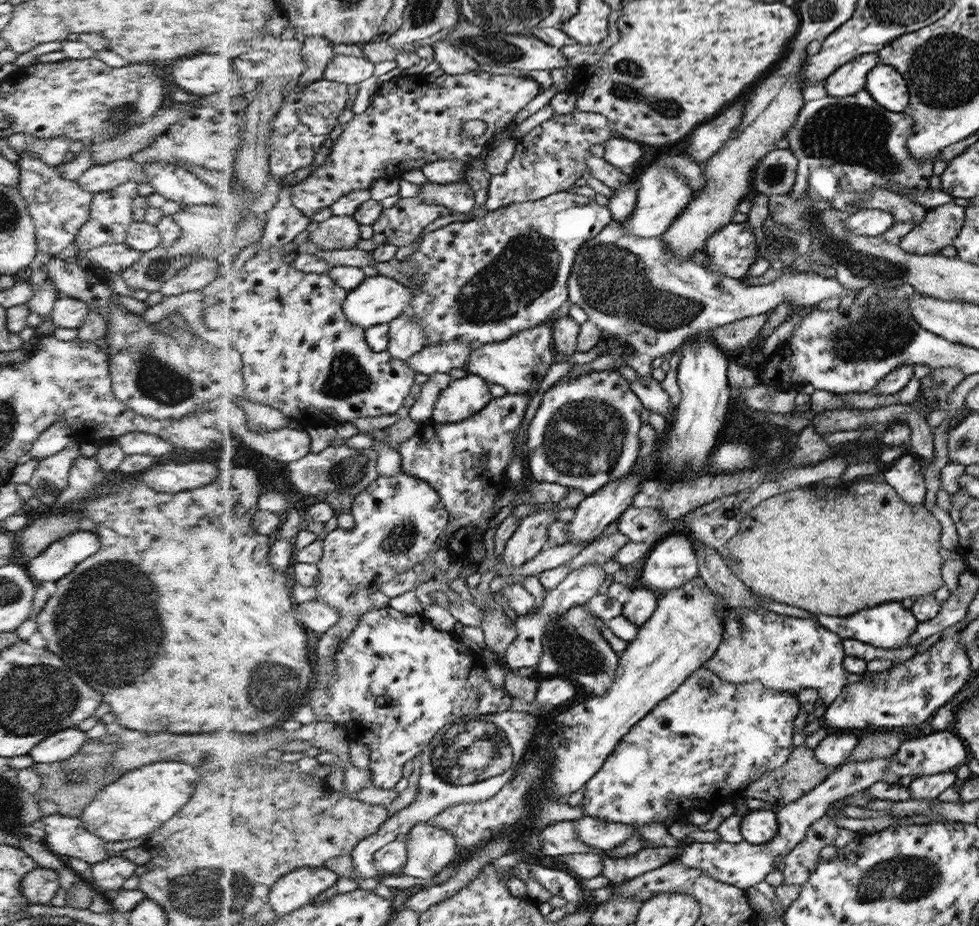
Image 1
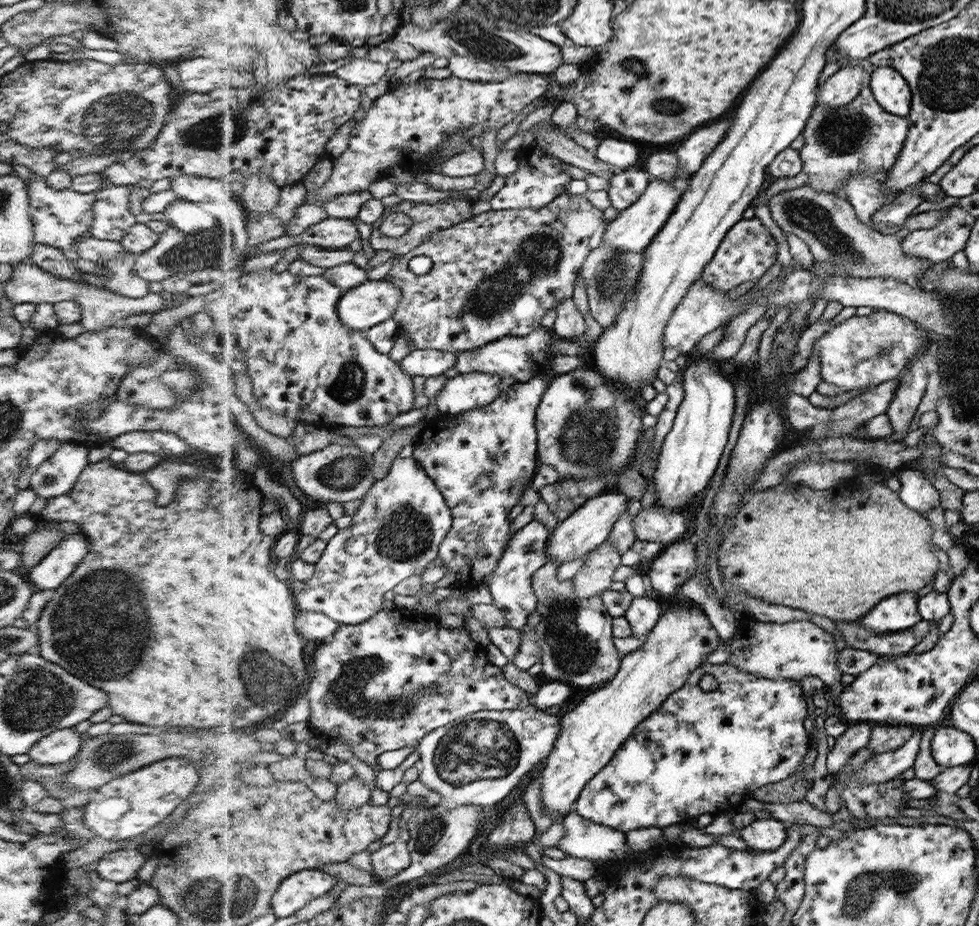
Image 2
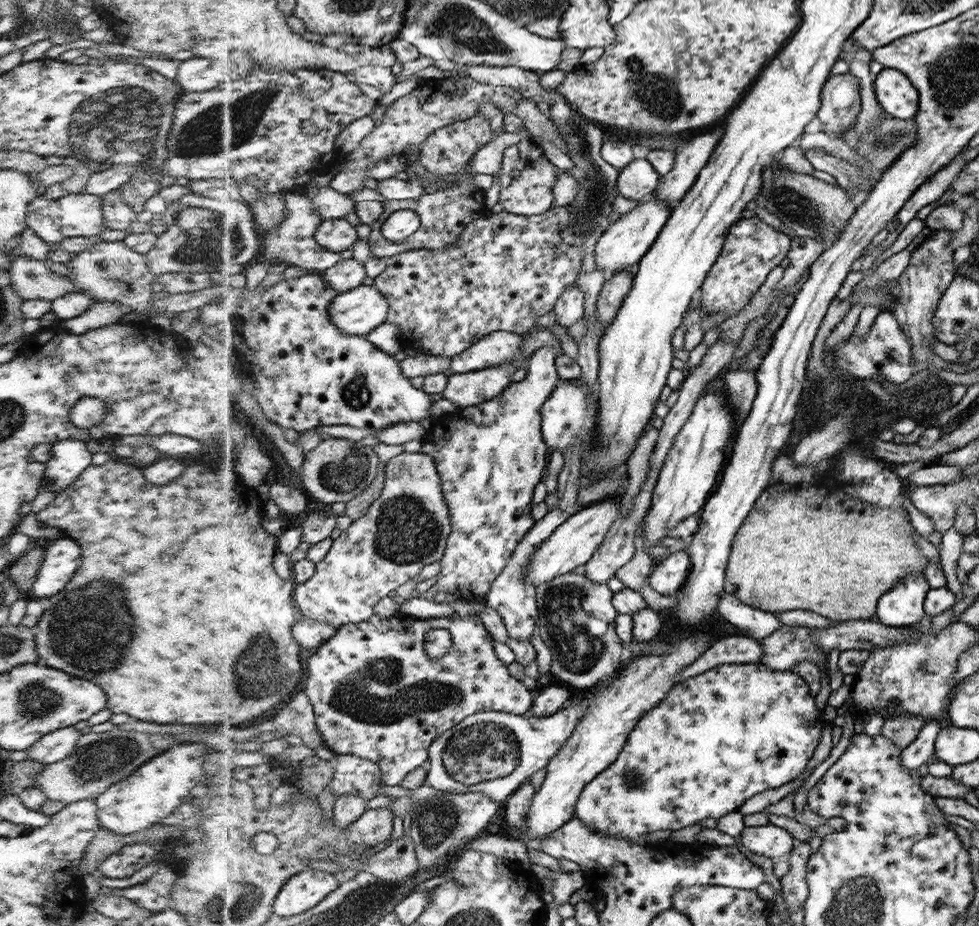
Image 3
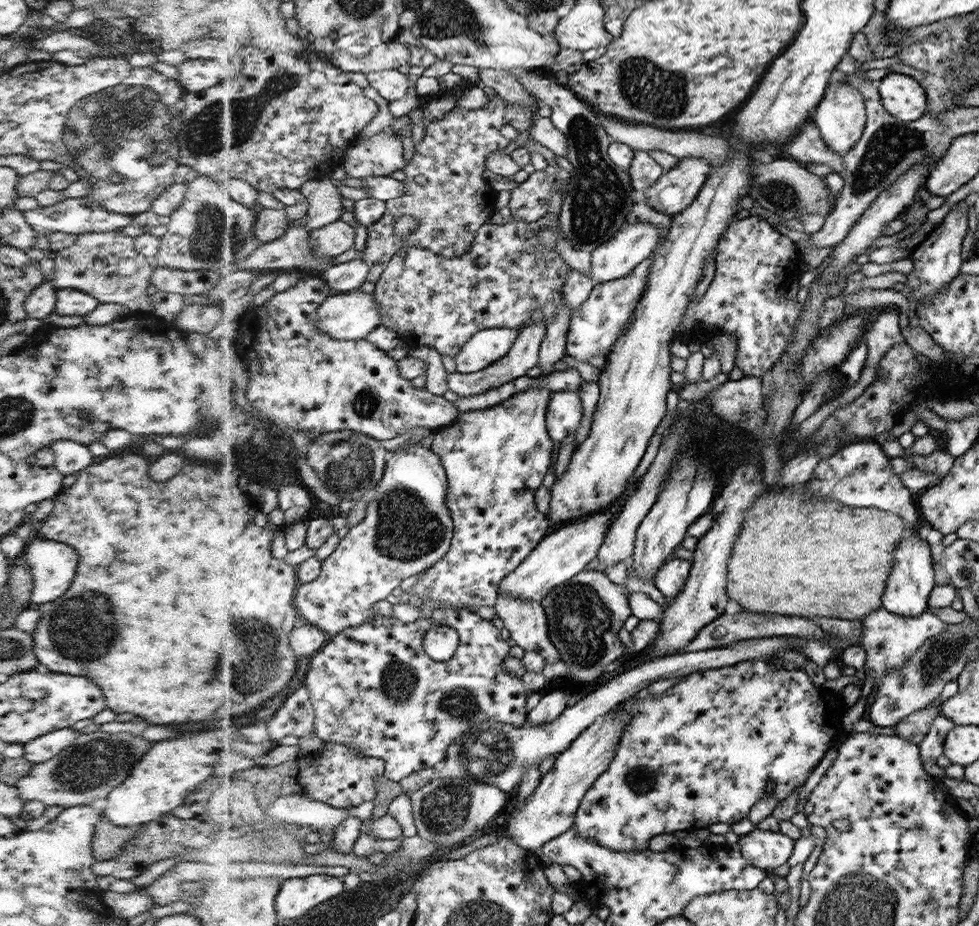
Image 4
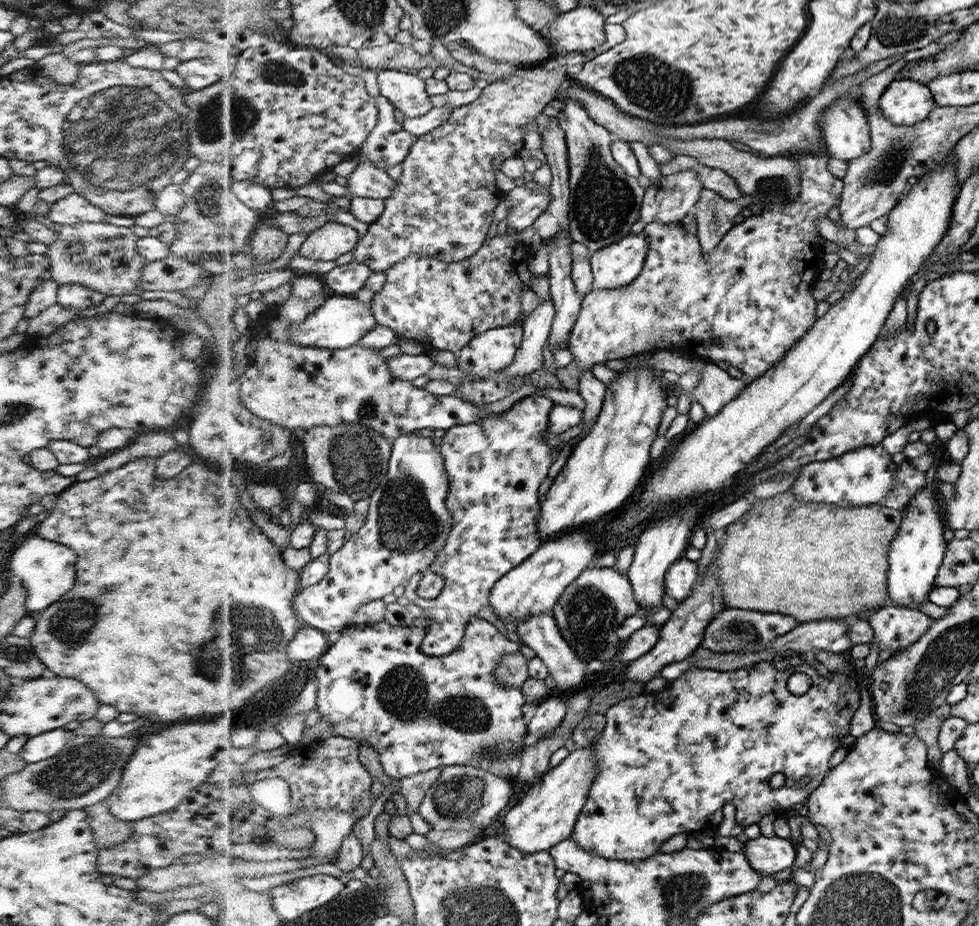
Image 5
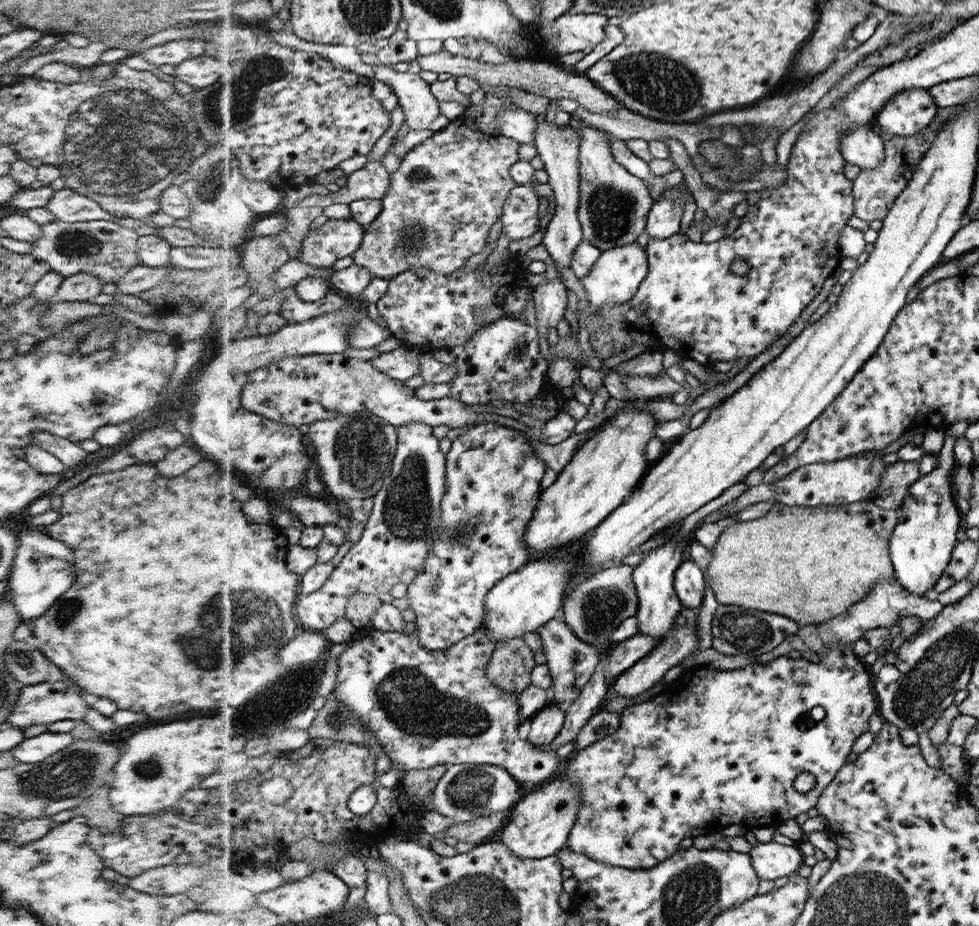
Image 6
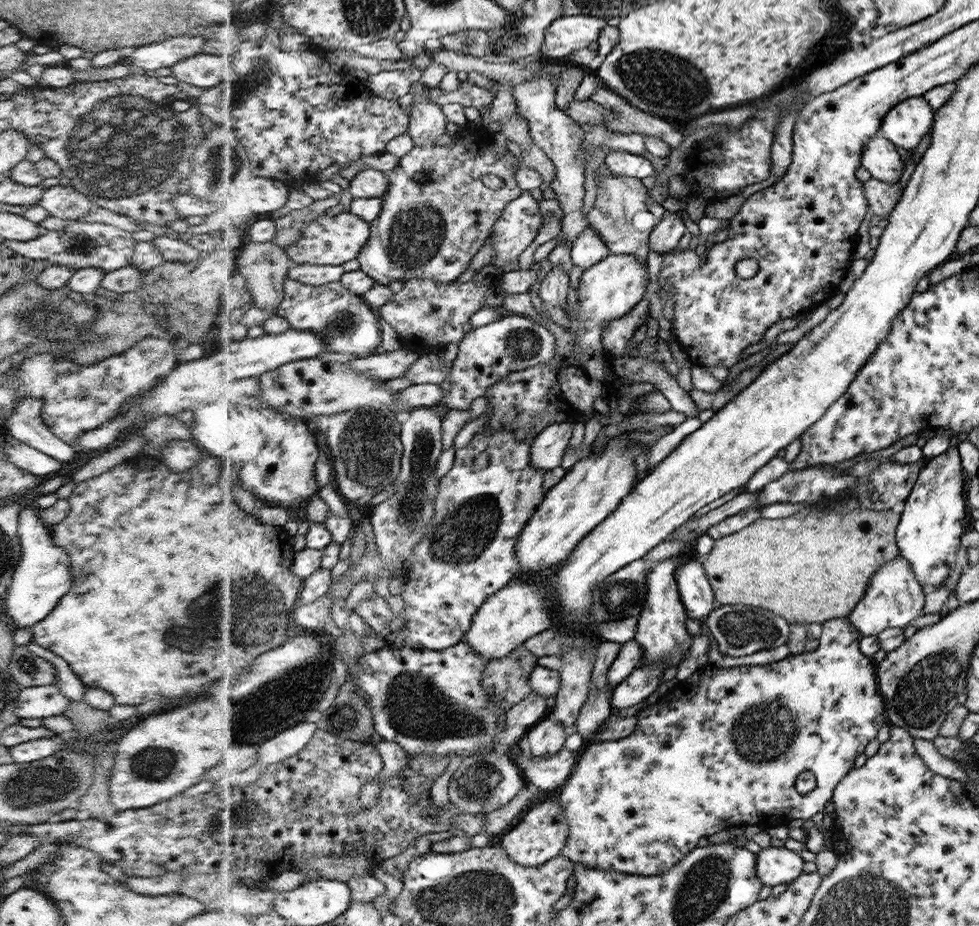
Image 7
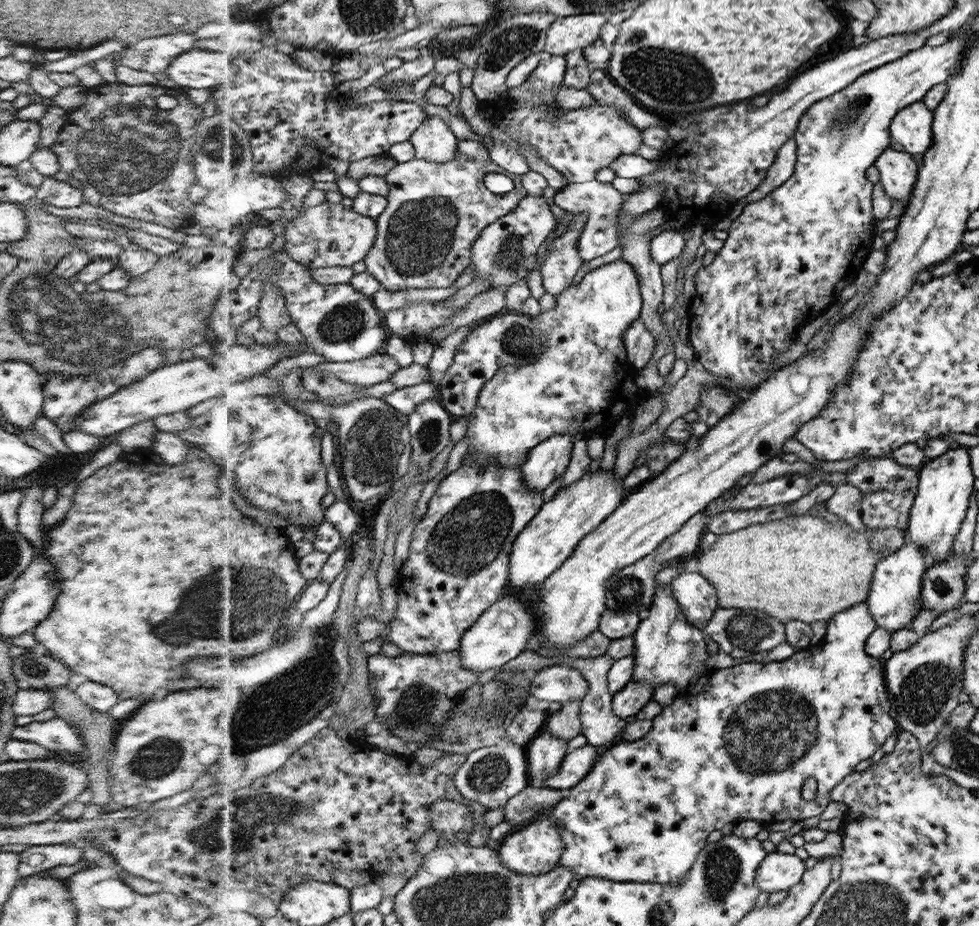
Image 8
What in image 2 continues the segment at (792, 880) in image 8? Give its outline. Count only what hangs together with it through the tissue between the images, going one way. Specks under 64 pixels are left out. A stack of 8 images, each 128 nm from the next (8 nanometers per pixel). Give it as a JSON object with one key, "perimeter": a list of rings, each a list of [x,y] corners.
{"perimeter":[[[756,819],[738,833],[750,849],[773,851],[785,844],[788,830],[778,819]]]}

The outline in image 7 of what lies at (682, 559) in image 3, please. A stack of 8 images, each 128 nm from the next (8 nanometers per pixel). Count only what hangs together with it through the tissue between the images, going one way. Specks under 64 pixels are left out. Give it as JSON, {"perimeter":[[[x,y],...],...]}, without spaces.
{"perimeter":[[[690,561],[678,568],[676,578],[681,601],[689,617],[696,620],[708,617],[714,610],[716,595],[705,568],[697,561]]]}

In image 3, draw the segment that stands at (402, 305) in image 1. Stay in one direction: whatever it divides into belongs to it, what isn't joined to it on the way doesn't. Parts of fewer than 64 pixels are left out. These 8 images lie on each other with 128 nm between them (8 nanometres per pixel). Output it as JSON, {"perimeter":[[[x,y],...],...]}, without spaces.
{"perimeter":[[[375,284],[355,289],[339,294],[331,319],[346,334],[367,337],[389,320],[391,303]]]}

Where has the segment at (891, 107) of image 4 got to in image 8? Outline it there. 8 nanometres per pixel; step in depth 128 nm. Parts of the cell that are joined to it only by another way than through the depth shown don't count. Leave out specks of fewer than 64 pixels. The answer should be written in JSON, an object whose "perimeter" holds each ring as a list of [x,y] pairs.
{"perimeter":[[[915,102],[905,106],[893,118],[890,134],[910,156],[921,155],[924,158],[924,154],[933,148],[933,117],[933,110],[926,103]]]}

